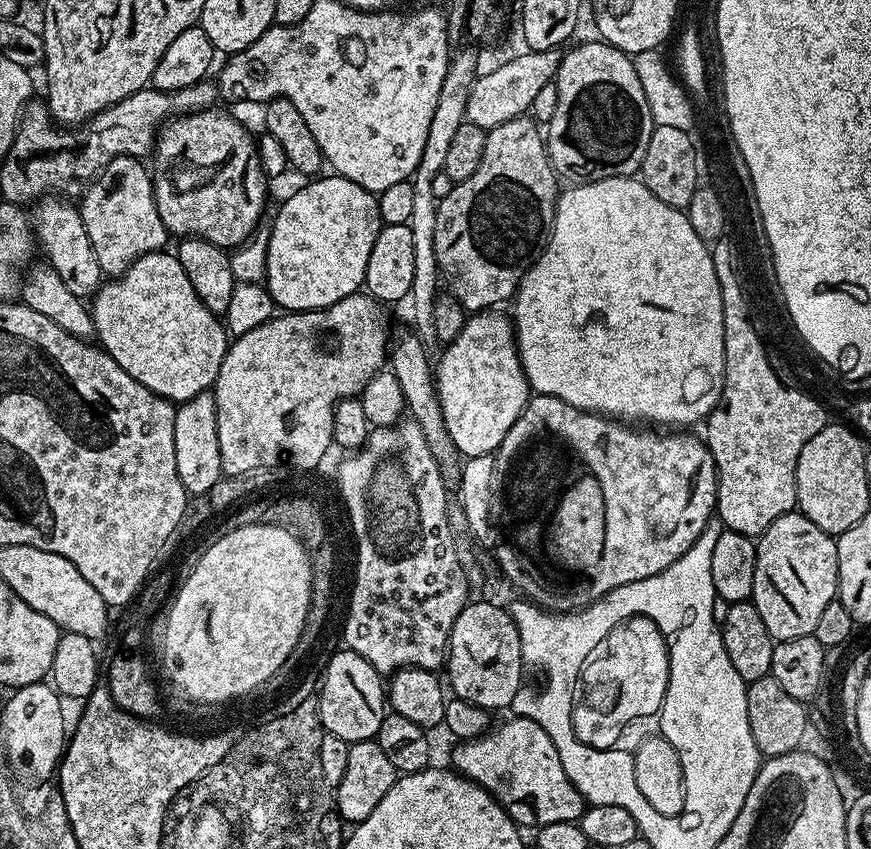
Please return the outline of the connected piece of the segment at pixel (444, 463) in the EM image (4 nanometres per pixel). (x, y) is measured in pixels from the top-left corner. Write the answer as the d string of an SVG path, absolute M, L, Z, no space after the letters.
M400 336L397 340L395 337L390 348L390 371L394 378L398 378L398 386L402 386L404 402L411 419L417 420L422 426L422 432L426 434L426 444L430 446L430 454L434 454L441 472L444 473L445 481L459 481L462 457L454 446L446 430L446 422L442 418L440 400L436 395L433 361L428 361L428 352L418 337Z

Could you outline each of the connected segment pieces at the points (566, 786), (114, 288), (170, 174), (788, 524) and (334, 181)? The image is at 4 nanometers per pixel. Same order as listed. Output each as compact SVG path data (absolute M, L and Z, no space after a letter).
M513 715L511 719L505 724L498 725L497 728L495 725L475 740L457 743L455 745L457 748L452 752L451 767L467 780L472 780L478 786L485 788L508 811L508 817L517 826L525 826L524 824L536 826L567 820L579 821L586 807L586 801L579 790L572 785L570 778L566 778L566 770L562 770L562 762L558 758L558 750L554 750L554 742L550 742L550 738L544 735L538 722L518 715Z
M161 250L139 256L121 276L101 283L96 295L91 297L90 307L99 347L108 352L130 378L142 382L146 390L173 402L183 402L215 385L222 358L228 353L230 333L221 317L209 310L194 292L194 286L190 286L179 255L172 253L171 256L168 250Z
M213 106L203 112L171 117L157 135L150 171L158 212L173 237L197 236L219 248L235 250L247 244L259 229L256 227L268 204L270 180L264 175L257 137L252 137L230 113L218 109Z
M799 510L778 518L758 537L751 604L762 614L773 641L811 636L822 610L837 599L836 541Z
M324 174L319 178L312 178L307 181L305 188L300 188L276 214L272 222L272 232L268 237L268 274L266 287L277 309L284 312L312 312L315 308L329 308L334 302L338 302L347 296L357 295L361 291L364 275L366 274L366 262L370 262L370 250L374 250L374 242L378 238L382 227L379 214L379 202L377 193L358 186L358 182L350 182L350 178L335 174Z

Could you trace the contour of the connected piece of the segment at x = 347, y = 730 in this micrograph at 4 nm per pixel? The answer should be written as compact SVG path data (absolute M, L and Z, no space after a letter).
M347 650L334 653L328 660L328 669L324 672L324 684L322 680L318 688L320 724L324 727L325 733L342 738L348 744L375 740L386 715L386 684L385 681L380 680L383 680L381 673L376 672L374 666L370 666L370 662L366 662L366 658Z

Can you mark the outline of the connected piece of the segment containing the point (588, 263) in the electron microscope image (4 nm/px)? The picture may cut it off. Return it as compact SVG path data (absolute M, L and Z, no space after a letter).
M636 176L585 180L571 186L573 188L565 192L563 189L559 193L548 244L520 279L514 297L516 346L520 349L520 361L524 366L529 389L541 396L553 396L575 408L598 412L621 422L653 420L656 424L672 424L668 426L684 430L689 427L687 424L707 421L724 389L724 311L718 274L714 270L709 245L698 238L698 234L694 234L694 226L690 226L687 215L681 209L666 206L662 198L654 198L643 180Z

